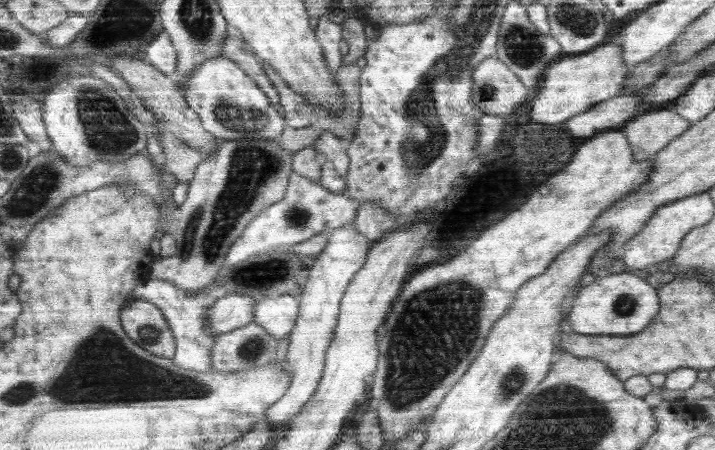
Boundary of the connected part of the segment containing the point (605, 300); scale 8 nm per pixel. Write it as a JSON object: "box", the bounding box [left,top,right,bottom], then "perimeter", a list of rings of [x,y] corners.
{"box":[564,270,661,336],"perimeter":[[[626,270],[619,274],[604,274],[588,286],[582,287],[569,303],[568,310],[564,313],[566,329],[583,335],[626,336],[642,332],[649,328],[653,320],[661,312],[661,300],[657,294],[654,280],[642,279]]]}

